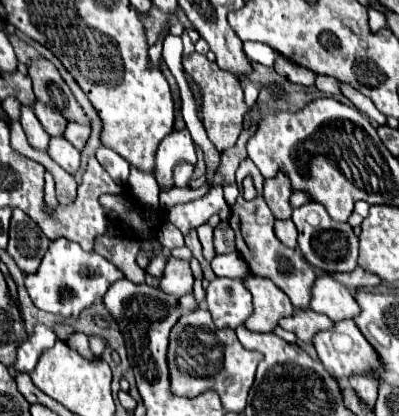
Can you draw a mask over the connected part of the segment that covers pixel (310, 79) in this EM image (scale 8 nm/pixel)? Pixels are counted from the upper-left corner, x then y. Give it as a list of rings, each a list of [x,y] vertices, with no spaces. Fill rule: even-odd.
[[[280,57],[276,59],[276,65],[274,69],[284,75],[286,79],[290,79],[292,83],[300,83],[300,85],[314,85],[316,81],[316,73],[306,69],[306,67],[300,67],[296,63],[290,63],[290,61],[280,61]]]

